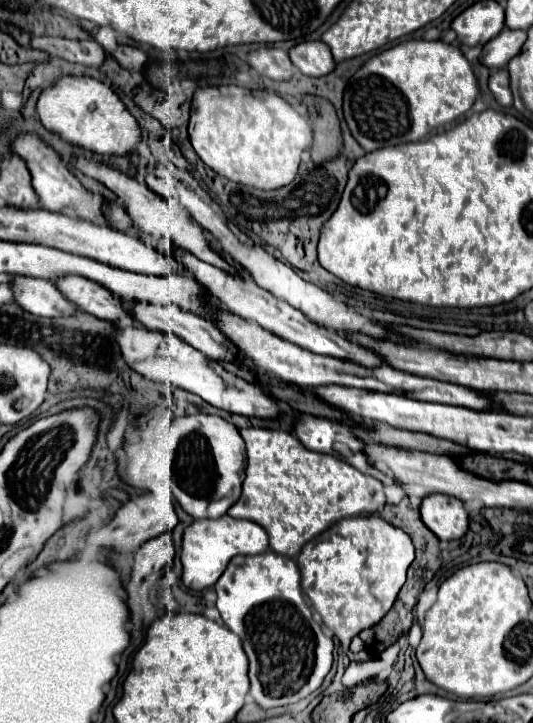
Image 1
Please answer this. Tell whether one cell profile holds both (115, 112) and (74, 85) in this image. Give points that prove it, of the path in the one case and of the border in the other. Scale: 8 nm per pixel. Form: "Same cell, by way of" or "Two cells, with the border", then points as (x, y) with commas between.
Same cell, by way of (99, 99)

